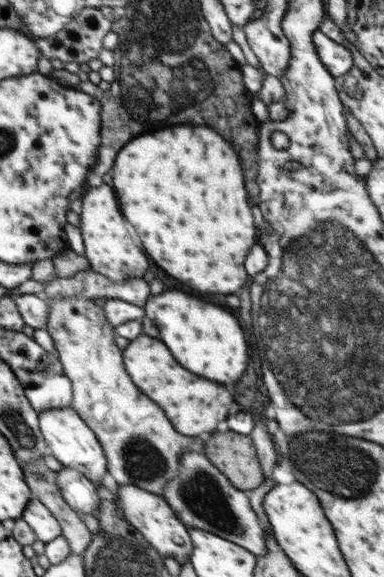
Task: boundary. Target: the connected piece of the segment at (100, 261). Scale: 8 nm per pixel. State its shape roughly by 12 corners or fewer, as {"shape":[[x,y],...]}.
{"shape":[[114,189],[81,200],[83,255],[116,283],[150,261],[122,217]]}

